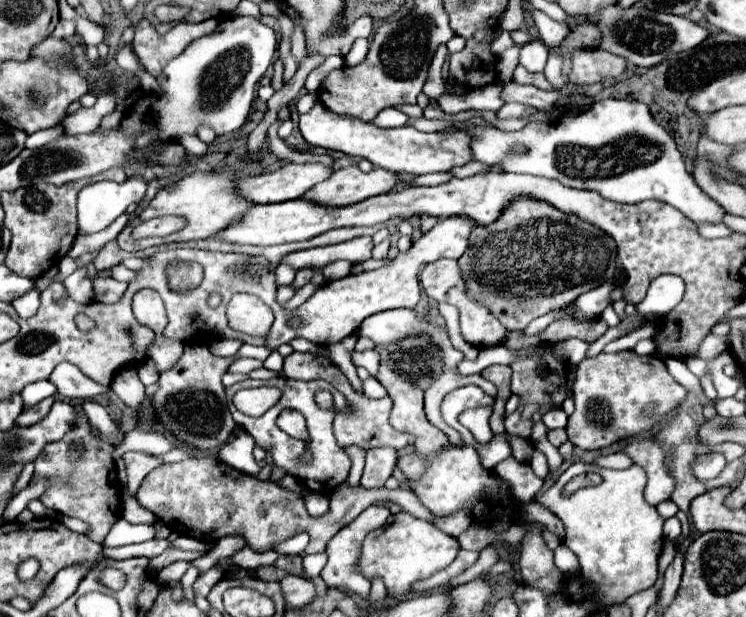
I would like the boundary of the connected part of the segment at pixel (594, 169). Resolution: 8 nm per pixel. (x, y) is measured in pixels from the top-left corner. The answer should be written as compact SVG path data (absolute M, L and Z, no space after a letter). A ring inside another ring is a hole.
M610 98L594 102L588 112L576 118L562 118L546 124L530 122L518 132L502 132L494 126L440 130L440 134L450 132L464 132L470 136L470 150L476 162L488 166L502 162L506 172L554 178L564 186L594 190L600 196L622 204L638 204L650 198L660 200L678 208L696 224L720 224L726 216L724 208L720 208L720 204L716 204L716 200L712 200L686 172L682 154L672 136L654 122L648 106L642 102ZM512 144L524 144L528 152L522 156L508 156Z

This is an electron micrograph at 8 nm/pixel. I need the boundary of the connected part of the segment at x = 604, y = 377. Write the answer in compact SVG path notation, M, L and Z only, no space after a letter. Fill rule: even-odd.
M632 350L616 354L598 354L578 364L574 382L576 410L568 418L568 440L582 450L598 450L610 446L616 440L650 430L662 414L676 408L686 396L686 388L680 386L660 356L638 356ZM648 406L654 406L652 414L644 414Z

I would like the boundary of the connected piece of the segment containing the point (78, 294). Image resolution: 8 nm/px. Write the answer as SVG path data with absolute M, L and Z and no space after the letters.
M80 268L74 274L70 274L68 278L64 278L64 288L66 288L68 296L72 296L72 300L76 300L80 304L88 304L94 300L92 282L86 276L86 268Z

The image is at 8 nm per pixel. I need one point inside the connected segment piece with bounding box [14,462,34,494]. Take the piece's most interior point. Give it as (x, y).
(26, 474)

